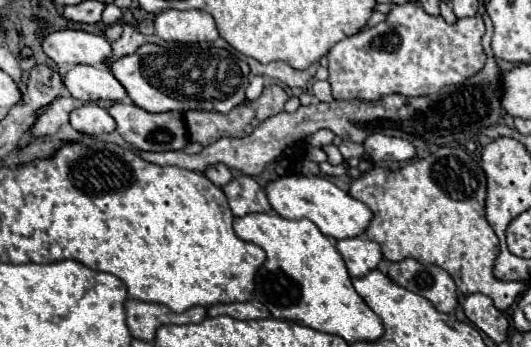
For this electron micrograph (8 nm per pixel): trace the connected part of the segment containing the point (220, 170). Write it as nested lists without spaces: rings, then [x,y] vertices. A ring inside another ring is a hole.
[[[224,164],[208,166],[208,168],[204,170],[204,176],[210,178],[216,186],[224,186],[224,184],[228,184],[228,182],[232,180],[232,172],[230,172],[230,168],[224,166]]]

